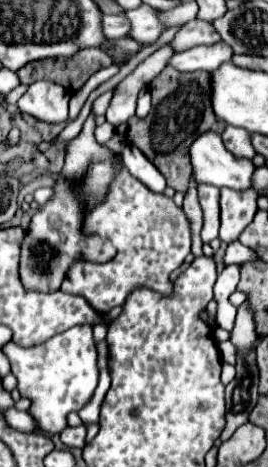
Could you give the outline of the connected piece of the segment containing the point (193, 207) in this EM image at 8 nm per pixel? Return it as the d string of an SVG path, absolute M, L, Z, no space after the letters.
M191 179L191 185L189 185L189 191L185 195L185 201L183 201L183 211L185 211L185 217L189 219L189 225L191 225L191 239L193 239L193 255L195 257L201 257L203 251L201 251L201 207L199 207L199 201L197 201L197 185L195 185L195 179Z

